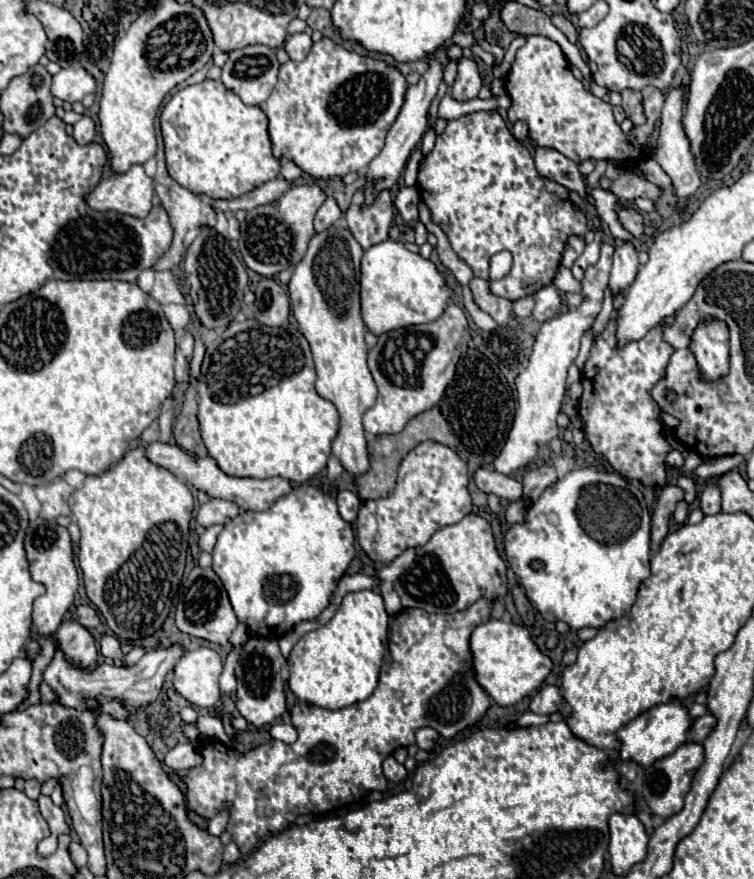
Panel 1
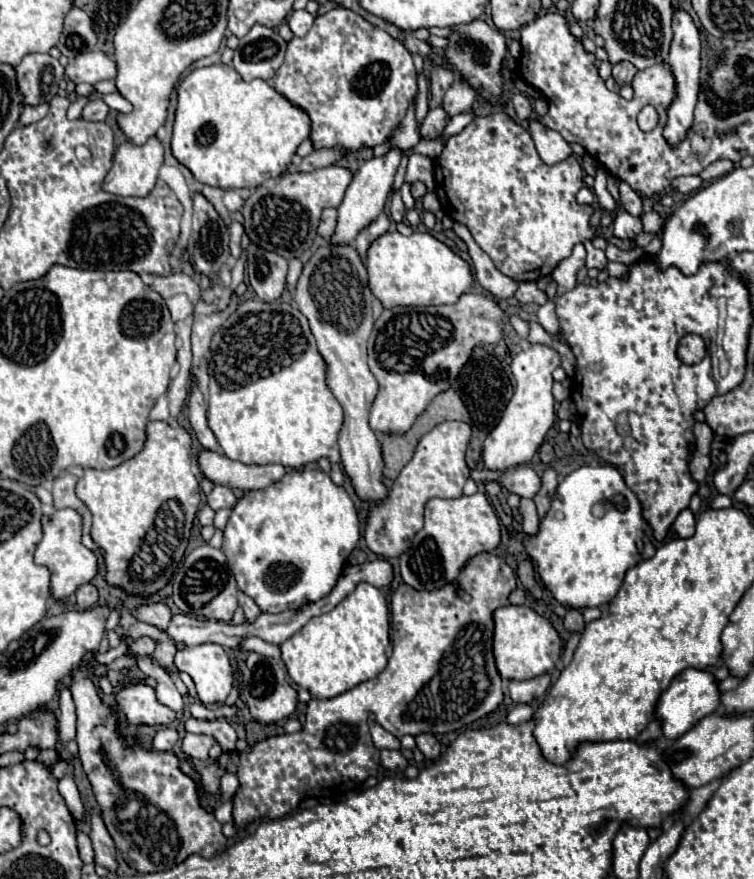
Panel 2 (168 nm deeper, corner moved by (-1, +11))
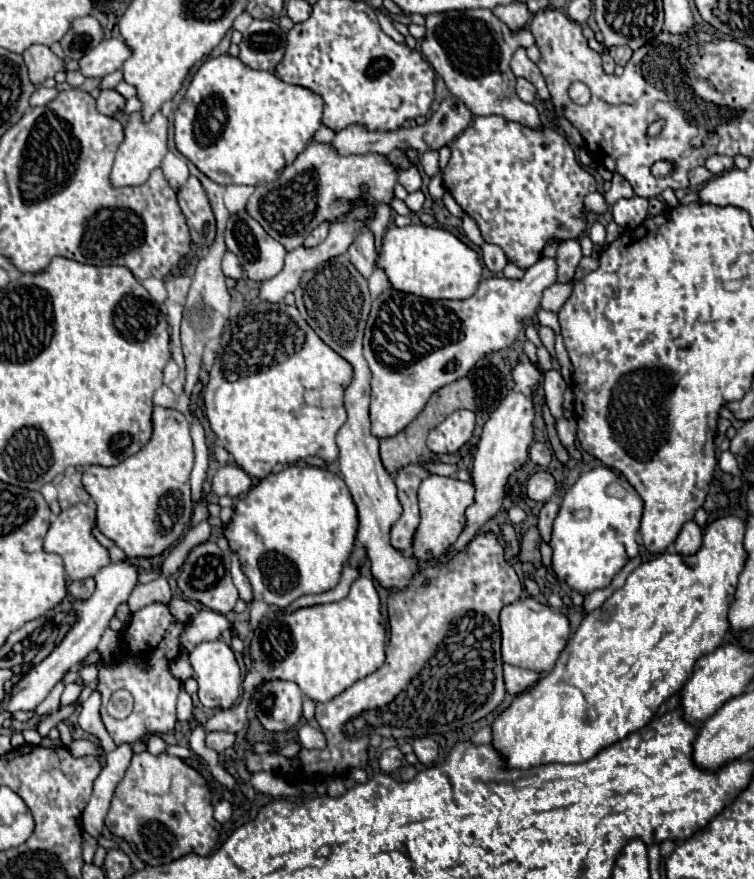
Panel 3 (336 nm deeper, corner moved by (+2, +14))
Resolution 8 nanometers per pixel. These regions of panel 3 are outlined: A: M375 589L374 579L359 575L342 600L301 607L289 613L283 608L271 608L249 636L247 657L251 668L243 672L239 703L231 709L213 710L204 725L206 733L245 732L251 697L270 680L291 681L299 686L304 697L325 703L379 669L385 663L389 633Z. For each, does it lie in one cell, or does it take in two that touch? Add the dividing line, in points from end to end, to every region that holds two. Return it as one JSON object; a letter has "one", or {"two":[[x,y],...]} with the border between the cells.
{"A":"one"}

